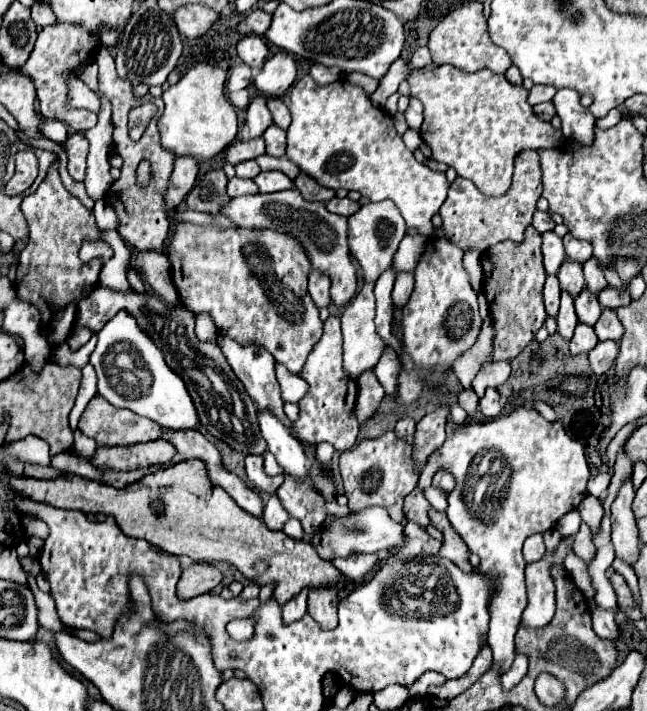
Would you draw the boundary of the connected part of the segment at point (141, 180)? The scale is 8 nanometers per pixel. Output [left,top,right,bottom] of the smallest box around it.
[136,160,151,187]

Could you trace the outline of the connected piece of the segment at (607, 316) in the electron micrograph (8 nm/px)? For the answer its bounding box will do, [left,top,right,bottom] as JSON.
[595,309,623,341]

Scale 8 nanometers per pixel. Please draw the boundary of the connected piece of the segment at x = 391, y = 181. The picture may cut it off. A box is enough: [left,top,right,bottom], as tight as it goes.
[287,75,449,237]

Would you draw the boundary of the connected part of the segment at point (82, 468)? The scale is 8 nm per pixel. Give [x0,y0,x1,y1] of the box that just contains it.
[50,452,102,482]

